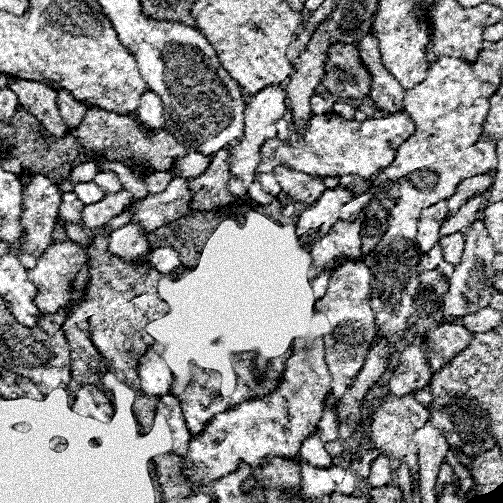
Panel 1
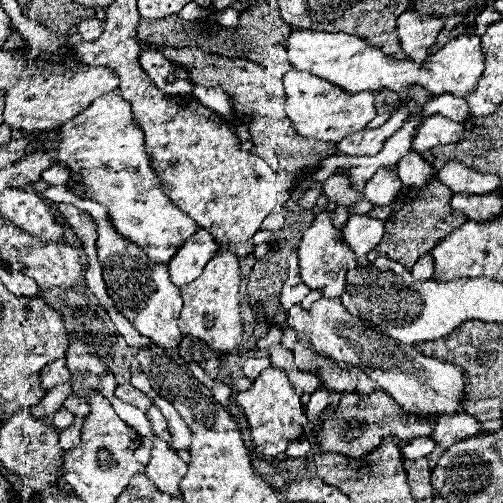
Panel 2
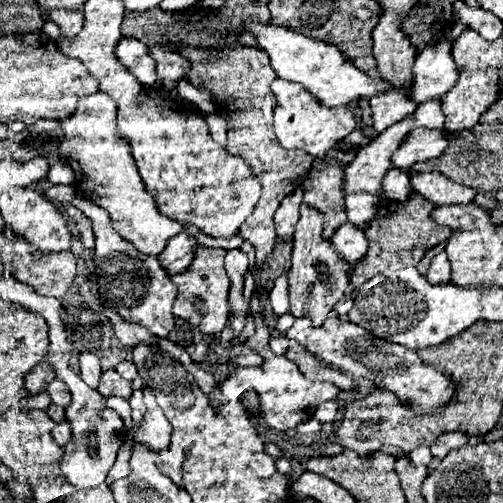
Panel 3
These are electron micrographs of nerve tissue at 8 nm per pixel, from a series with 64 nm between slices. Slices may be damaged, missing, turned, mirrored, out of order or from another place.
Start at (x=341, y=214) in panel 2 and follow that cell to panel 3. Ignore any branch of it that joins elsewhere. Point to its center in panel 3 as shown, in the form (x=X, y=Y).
(x=326, y=188)

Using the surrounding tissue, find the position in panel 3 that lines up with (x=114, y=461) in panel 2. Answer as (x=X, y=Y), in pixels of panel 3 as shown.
(x=101, y=454)

